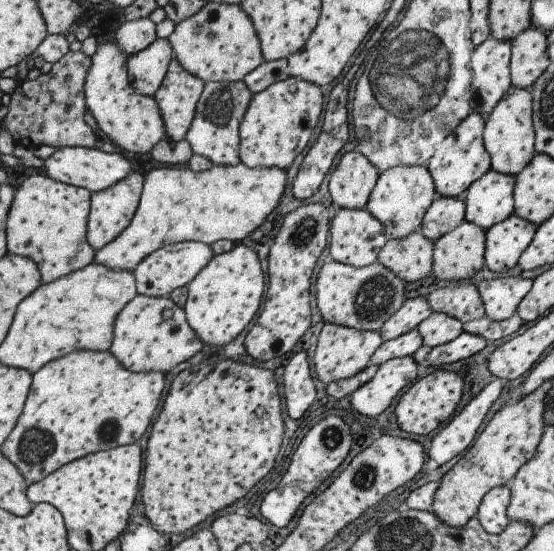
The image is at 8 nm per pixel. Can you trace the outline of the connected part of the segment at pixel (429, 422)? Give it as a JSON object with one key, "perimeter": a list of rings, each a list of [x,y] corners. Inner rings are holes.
{"perimeter":[[[437,370],[430,375],[416,381],[398,401],[395,415],[398,419],[398,425],[414,435],[430,435],[436,431],[436,427],[444,425],[452,413],[456,411],[462,395],[464,395],[463,377],[455,372]]]}

